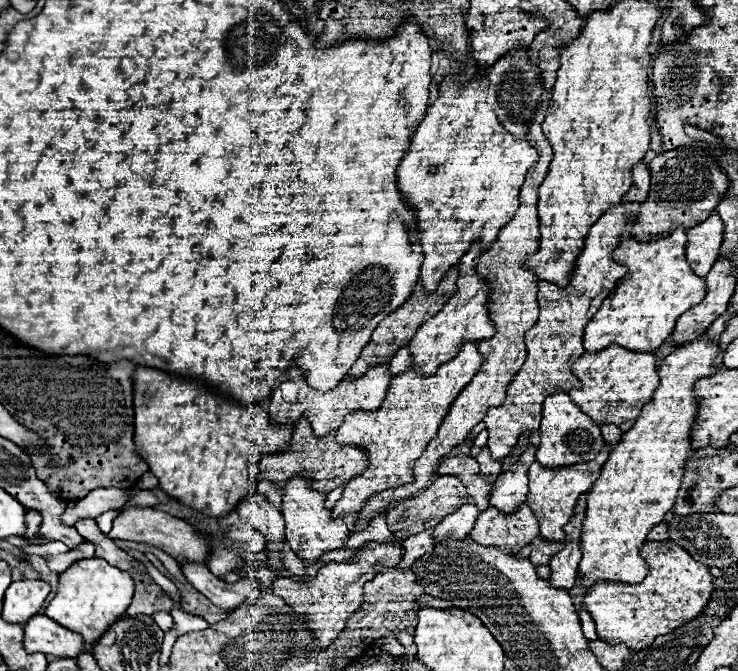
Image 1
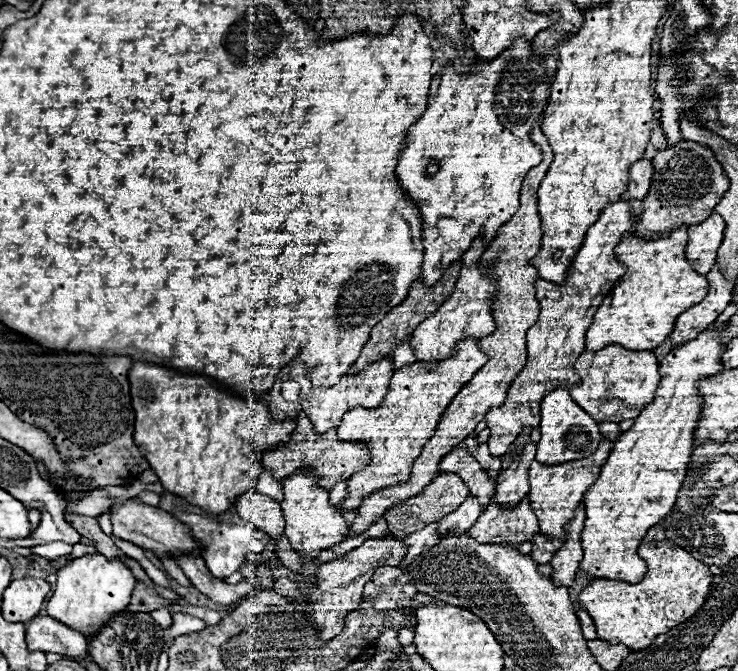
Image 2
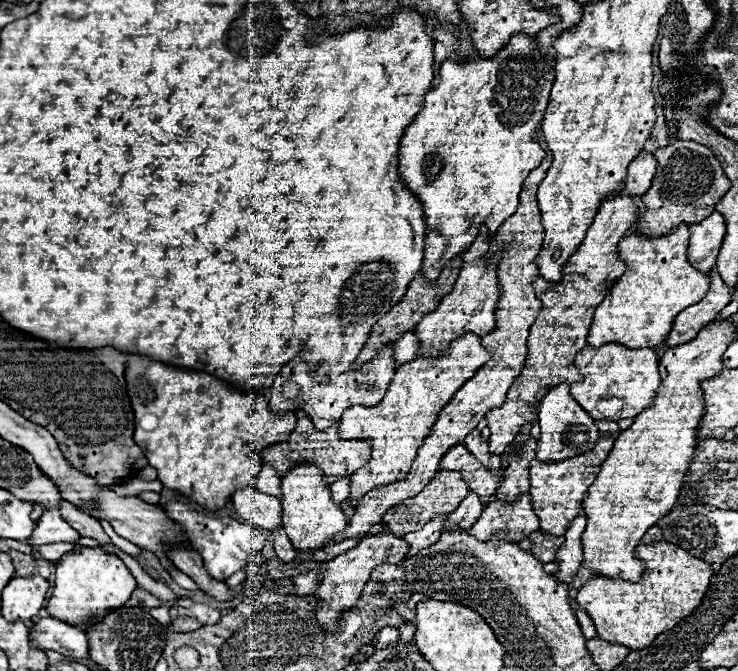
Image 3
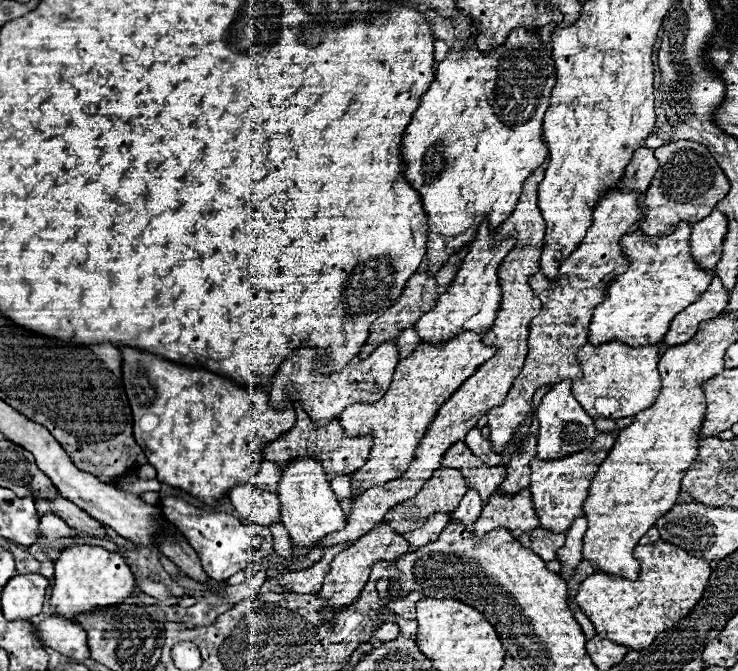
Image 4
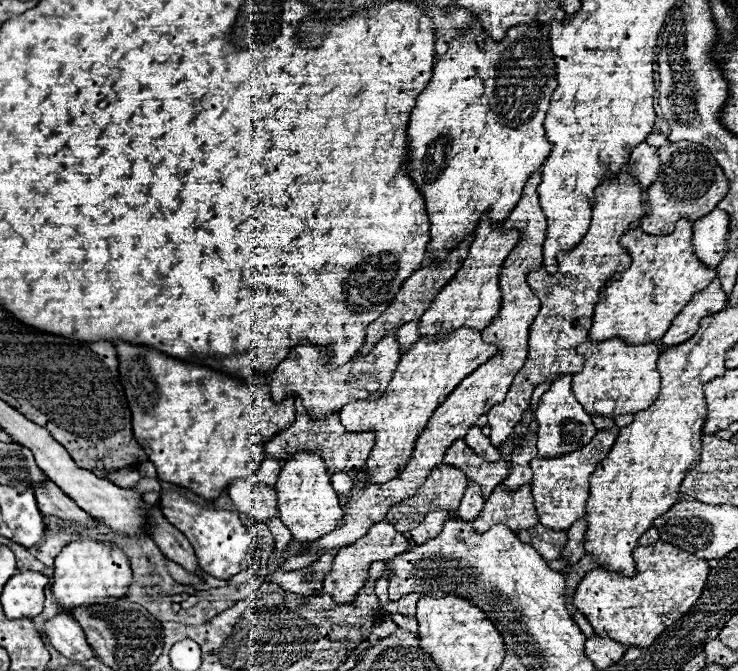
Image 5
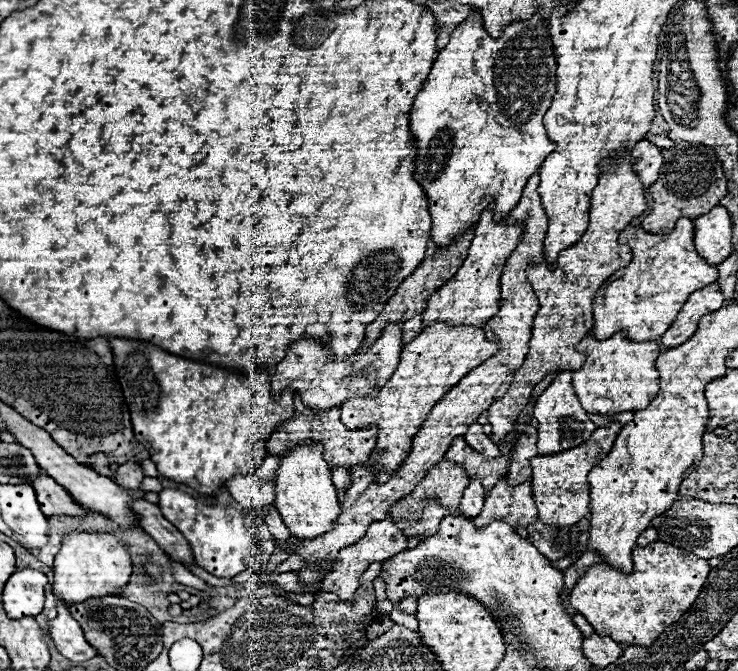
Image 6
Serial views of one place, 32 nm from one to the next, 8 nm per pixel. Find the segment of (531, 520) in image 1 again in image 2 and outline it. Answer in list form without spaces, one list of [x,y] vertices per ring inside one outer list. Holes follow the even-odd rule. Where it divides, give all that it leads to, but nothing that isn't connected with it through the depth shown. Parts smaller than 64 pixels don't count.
[[[524,498],[516,508],[504,510],[496,504],[490,504],[472,530],[468,532],[474,540],[480,540],[480,544],[512,544],[512,548],[518,548],[522,542],[532,540],[532,536],[538,532],[538,520],[534,512],[530,510],[528,498]]]

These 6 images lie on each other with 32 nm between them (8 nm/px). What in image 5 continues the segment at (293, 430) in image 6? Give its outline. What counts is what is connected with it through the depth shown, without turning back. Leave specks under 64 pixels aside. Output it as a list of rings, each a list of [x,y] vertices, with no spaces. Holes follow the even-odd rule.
[[[296,400],[296,420],[292,422],[292,426],[288,426],[286,430],[282,430],[280,434],[276,434],[266,446],[266,458],[274,458],[274,460],[284,460],[284,456],[290,456],[292,452],[300,452],[300,448],[308,448],[312,452],[312,448],[320,448],[320,456],[322,460],[326,460],[326,468],[328,474],[336,474],[336,472],[352,472],[356,468],[362,468],[368,460],[368,454],[374,446],[374,432],[364,432],[364,434],[350,434],[344,430],[344,426],[338,420],[338,414],[332,414],[326,420],[312,420],[308,416],[308,412],[302,408],[302,402]]]

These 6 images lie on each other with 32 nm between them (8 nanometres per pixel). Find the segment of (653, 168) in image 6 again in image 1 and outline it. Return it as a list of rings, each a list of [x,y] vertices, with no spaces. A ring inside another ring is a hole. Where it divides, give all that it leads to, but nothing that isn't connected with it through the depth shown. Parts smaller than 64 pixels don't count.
[[[638,164],[632,170],[632,186],[630,192],[622,198],[624,202],[644,202],[650,192],[650,170],[646,164]]]

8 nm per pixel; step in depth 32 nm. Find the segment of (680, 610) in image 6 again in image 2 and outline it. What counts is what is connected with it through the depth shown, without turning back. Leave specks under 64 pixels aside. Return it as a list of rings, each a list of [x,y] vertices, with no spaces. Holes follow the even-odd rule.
[[[670,540],[642,544],[638,554],[648,564],[642,582],[628,584],[620,580],[594,580],[578,596],[582,608],[590,612],[598,636],[602,640],[612,640],[612,644],[628,644],[632,650],[648,648],[656,636],[690,620],[704,606],[712,584],[710,566],[694,560]]]

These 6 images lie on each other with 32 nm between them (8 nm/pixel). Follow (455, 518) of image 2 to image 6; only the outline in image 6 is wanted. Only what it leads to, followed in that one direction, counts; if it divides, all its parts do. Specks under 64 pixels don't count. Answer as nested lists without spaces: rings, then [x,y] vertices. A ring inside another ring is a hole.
[[[472,480],[468,484],[468,488],[464,490],[464,498],[458,506],[458,512],[460,516],[468,516],[468,518],[476,518],[480,514],[480,508],[484,506],[484,490],[482,490],[482,484]]]

